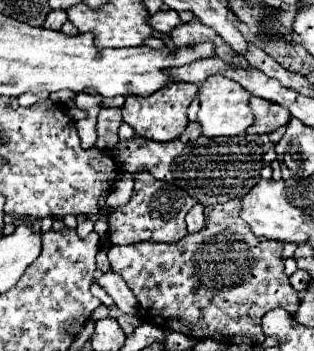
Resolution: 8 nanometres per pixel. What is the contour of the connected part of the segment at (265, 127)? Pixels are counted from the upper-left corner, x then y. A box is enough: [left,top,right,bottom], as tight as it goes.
[248,99,290,133]

